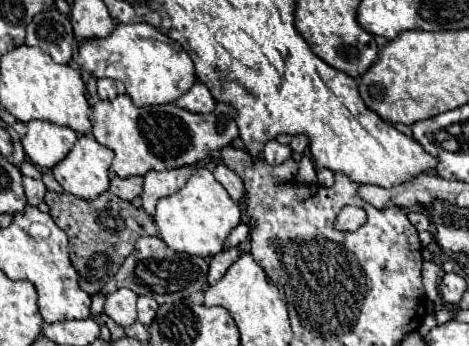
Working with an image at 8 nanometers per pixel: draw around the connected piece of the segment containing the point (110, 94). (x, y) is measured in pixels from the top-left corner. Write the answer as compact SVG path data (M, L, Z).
M101 78L97 80L97 94L101 100L113 100L119 94L119 86L111 78Z

